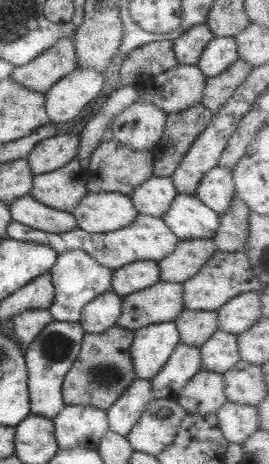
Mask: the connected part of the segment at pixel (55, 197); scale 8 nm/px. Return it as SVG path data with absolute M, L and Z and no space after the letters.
M74 158L56 170L33 175L29 195L44 206L70 213L88 192L84 166Z

